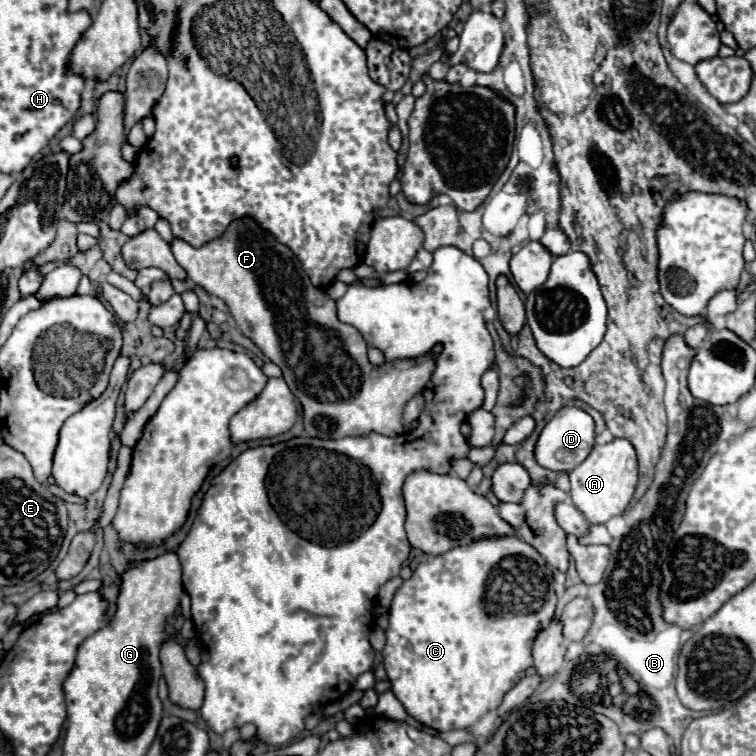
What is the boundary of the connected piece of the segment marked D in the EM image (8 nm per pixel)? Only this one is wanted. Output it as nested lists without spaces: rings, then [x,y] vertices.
[[[562,407],[556,411],[556,415],[548,421],[548,425],[542,429],[538,443],[536,443],[536,461],[552,471],[572,471],[576,465],[580,465],[592,451],[594,445],[594,419],[578,407]]]

